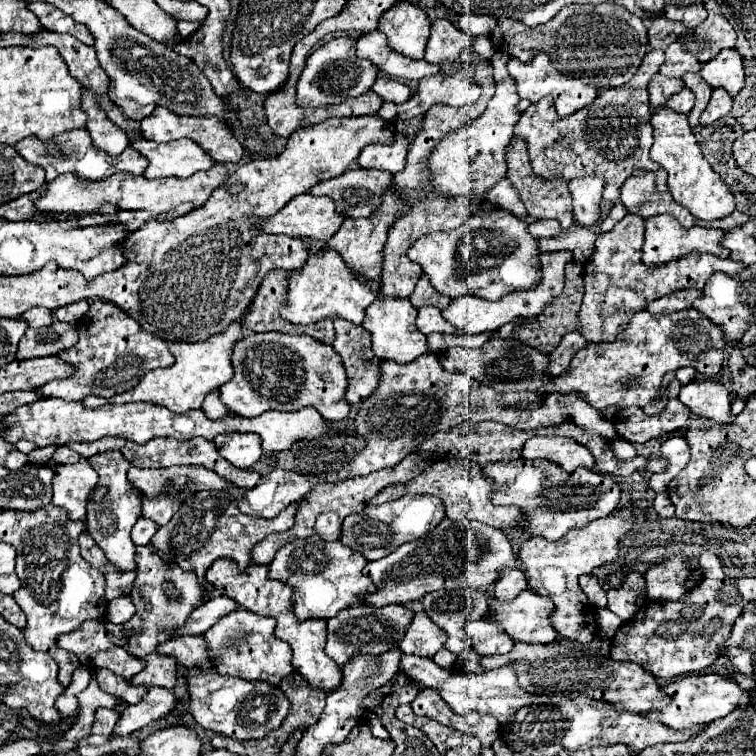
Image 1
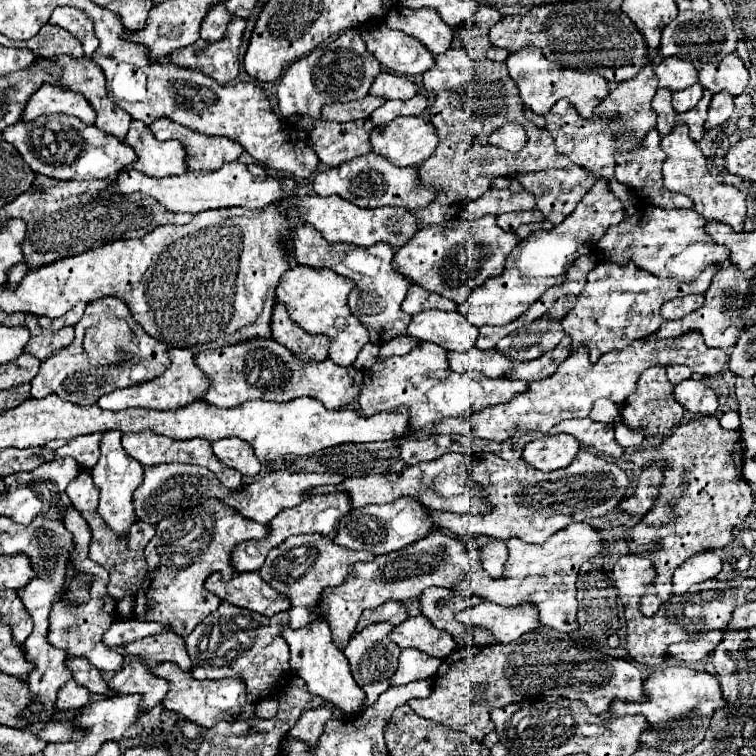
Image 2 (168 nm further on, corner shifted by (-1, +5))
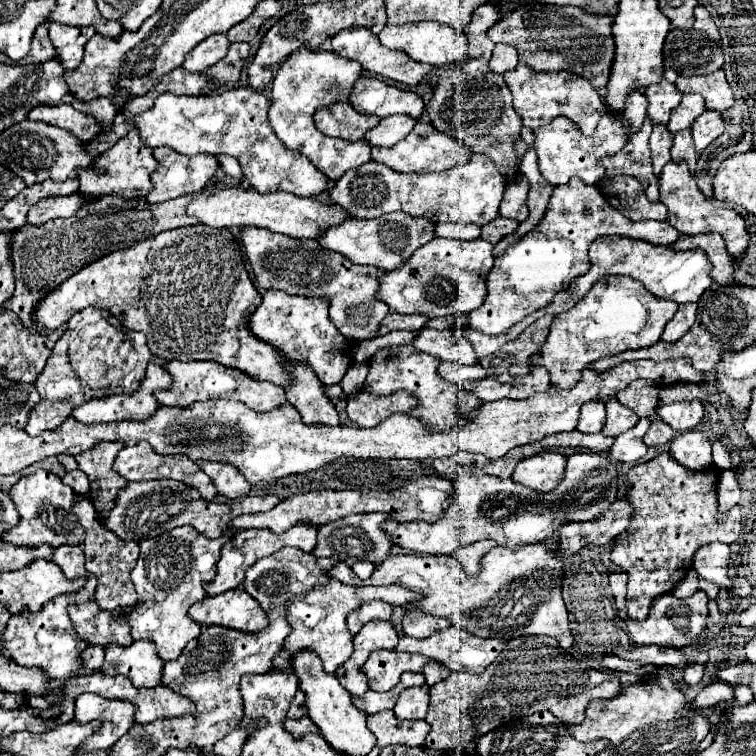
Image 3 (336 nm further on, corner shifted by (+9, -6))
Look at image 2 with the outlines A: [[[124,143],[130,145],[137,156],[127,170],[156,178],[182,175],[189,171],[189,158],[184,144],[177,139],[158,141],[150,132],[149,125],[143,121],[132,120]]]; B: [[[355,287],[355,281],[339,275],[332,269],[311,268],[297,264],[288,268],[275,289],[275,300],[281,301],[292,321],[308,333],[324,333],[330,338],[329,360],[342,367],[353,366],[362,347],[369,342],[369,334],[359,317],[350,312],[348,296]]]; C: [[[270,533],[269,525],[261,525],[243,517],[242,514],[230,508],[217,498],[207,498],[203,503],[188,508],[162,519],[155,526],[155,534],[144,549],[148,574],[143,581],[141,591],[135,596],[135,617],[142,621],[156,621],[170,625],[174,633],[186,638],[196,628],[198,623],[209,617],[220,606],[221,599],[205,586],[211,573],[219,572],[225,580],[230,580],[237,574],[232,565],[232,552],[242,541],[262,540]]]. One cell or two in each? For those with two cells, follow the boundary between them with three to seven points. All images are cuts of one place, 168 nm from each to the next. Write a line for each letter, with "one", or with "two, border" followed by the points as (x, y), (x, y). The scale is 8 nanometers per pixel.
A: one
B: one
C: one

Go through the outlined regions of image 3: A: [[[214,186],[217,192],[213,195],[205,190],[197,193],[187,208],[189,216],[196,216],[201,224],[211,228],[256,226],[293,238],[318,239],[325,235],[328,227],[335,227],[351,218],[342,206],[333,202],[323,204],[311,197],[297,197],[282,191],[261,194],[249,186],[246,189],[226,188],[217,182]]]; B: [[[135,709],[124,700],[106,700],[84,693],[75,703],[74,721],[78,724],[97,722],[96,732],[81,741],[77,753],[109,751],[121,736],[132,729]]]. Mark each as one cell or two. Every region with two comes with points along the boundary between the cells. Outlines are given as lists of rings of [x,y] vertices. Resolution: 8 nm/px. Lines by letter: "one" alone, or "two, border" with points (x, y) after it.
A: one
B: one

